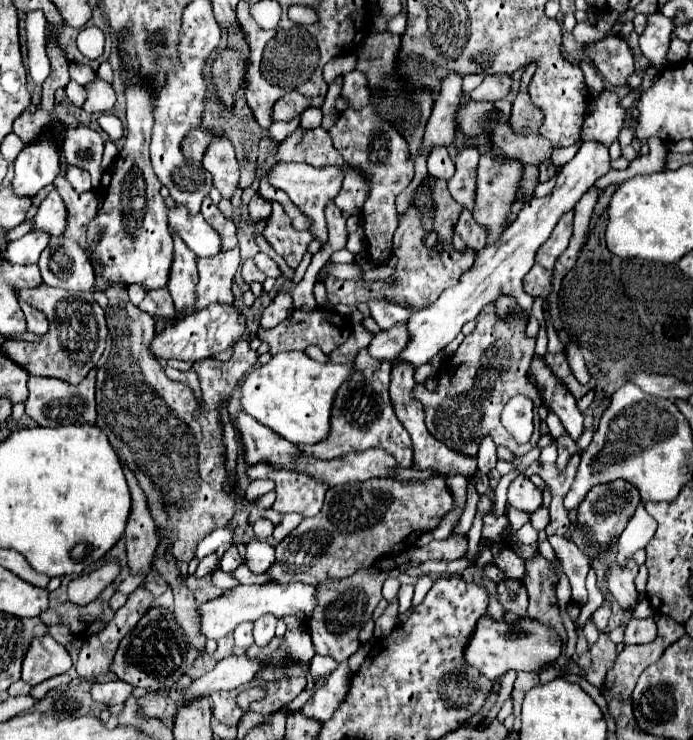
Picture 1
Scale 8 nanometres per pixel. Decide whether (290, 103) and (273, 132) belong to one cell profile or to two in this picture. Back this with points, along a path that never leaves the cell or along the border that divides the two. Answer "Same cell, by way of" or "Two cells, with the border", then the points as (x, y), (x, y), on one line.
Two cells, with the border (274, 121), (291, 121), (294, 117), (300, 116)

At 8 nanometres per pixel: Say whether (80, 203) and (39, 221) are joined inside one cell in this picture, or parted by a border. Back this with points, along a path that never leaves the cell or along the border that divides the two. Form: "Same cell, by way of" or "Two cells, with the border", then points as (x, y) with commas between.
Two cells, with the border (55, 189), (56, 193), (59, 193), (59, 196), (63, 199), (64, 205), (66, 206), (67, 219), (66, 226), (64, 227), (64, 233)

